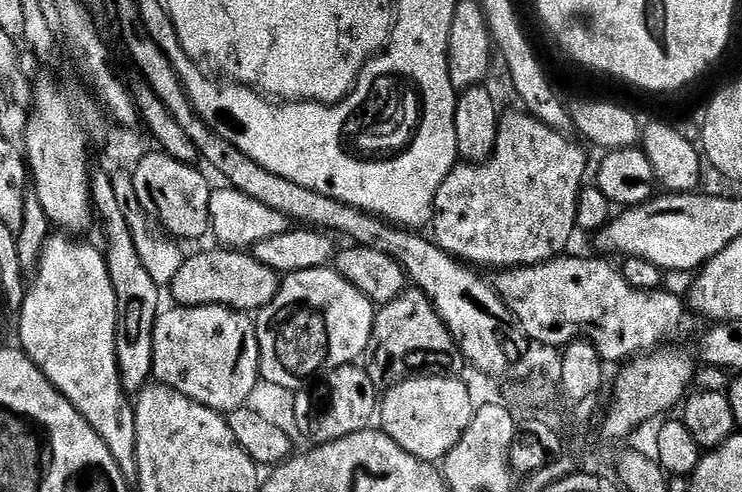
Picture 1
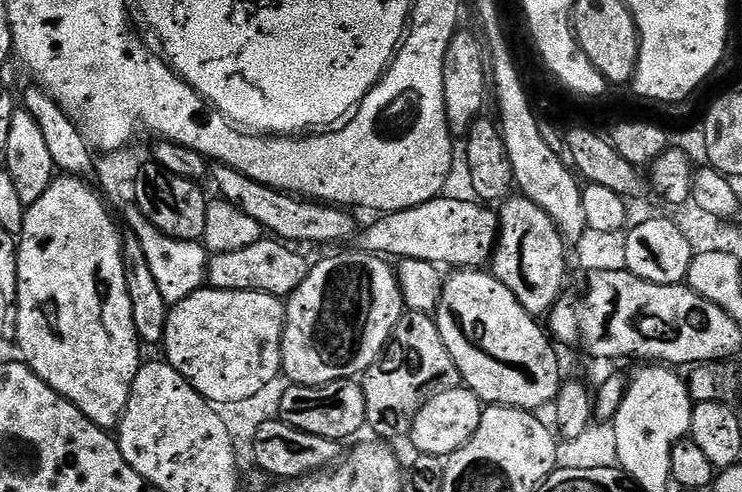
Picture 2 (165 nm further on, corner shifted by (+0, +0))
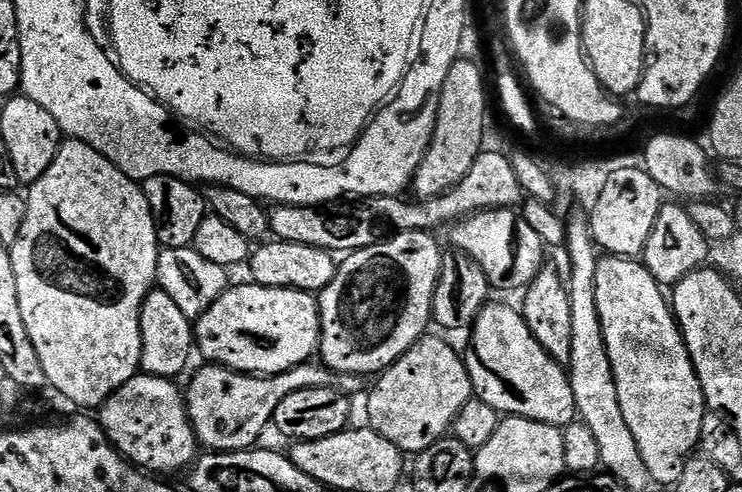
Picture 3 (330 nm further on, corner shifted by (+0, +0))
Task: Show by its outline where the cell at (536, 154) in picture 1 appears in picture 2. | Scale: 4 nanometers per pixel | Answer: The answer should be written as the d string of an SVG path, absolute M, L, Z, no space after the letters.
M519 194L503 201L499 205L498 215L500 235L490 261L490 271L499 278L502 286L506 286L506 290L510 290L510 294L514 294L514 298L518 298L531 316L547 317L565 291L564 271L568 268L568 260L564 257L564 235L546 210Z

